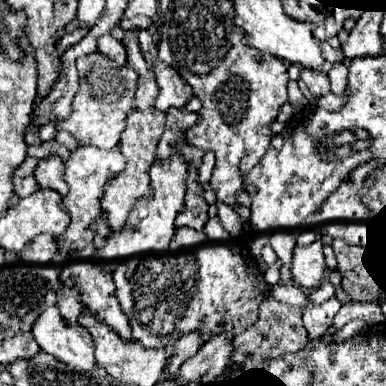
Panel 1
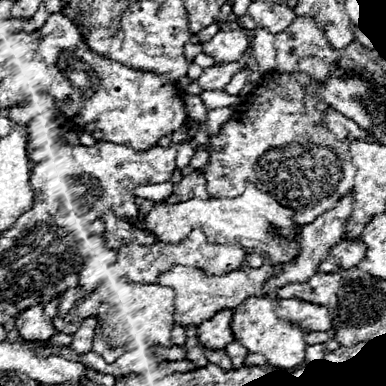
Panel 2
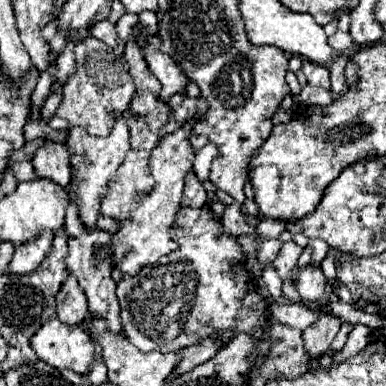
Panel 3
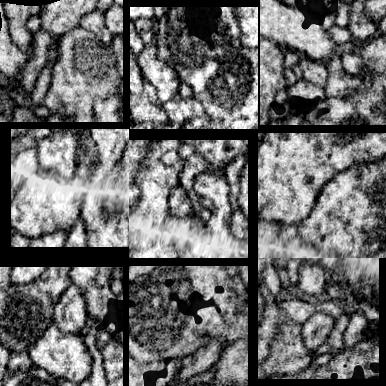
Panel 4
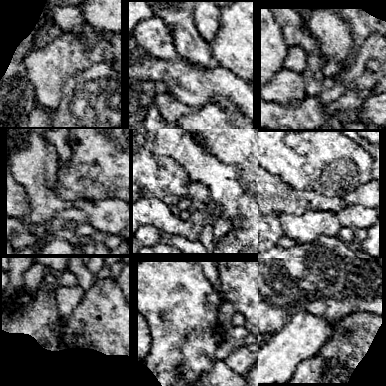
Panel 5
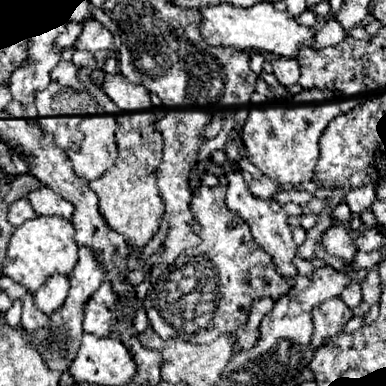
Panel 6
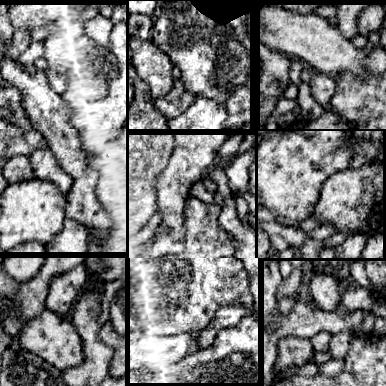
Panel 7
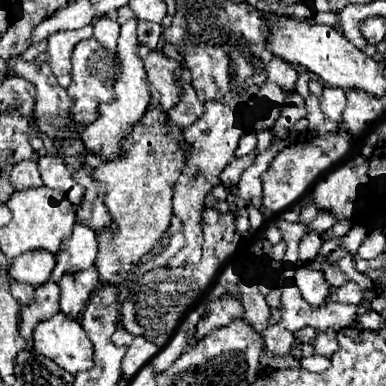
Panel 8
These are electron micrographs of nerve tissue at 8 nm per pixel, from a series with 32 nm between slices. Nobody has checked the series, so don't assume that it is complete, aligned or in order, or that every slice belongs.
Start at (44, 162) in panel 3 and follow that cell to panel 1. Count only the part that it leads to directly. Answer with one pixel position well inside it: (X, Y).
(49, 173)

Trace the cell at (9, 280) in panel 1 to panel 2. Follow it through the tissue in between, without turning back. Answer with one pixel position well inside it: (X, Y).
(362, 307)

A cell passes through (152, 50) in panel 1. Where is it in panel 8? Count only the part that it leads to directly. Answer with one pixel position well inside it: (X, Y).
(165, 74)

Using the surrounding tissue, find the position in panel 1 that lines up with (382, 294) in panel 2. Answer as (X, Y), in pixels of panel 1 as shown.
(20, 314)

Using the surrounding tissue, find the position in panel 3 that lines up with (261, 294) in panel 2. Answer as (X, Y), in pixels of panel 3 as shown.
(68, 217)

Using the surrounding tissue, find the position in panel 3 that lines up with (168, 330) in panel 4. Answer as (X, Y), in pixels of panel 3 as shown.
(172, 320)

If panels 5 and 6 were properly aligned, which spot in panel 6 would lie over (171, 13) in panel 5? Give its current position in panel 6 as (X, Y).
(73, 323)

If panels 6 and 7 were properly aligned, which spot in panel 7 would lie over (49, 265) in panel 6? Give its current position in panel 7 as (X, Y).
(31, 229)

